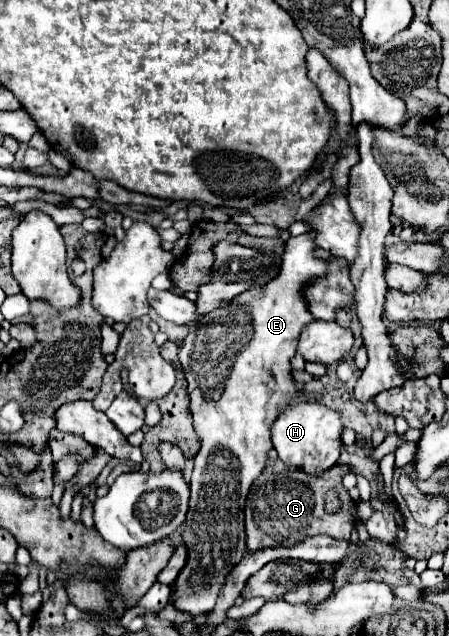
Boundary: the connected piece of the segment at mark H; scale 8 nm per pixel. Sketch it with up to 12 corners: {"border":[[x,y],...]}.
{"border":[[290,403],[272,423],[286,465],[322,475],[340,457],[340,415]]}

